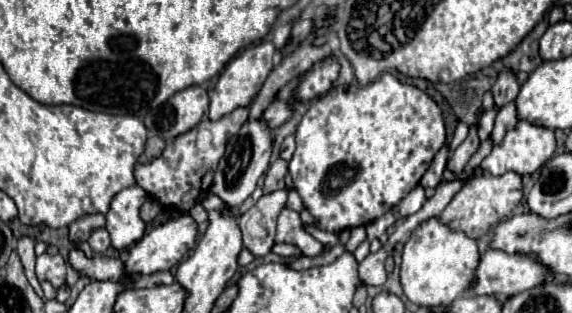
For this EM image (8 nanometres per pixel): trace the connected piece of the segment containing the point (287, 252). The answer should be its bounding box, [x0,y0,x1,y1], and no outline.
[273,244,301,258]

